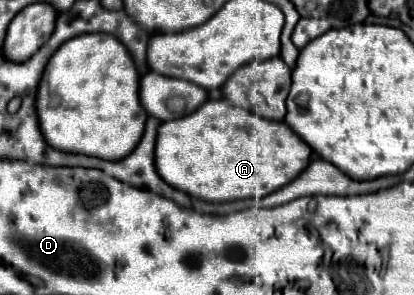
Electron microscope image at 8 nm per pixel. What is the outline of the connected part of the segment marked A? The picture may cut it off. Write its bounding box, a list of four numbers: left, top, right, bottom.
[156,99,310,203]

